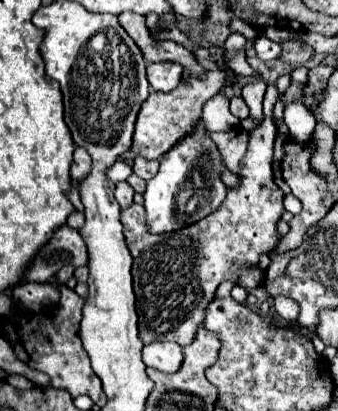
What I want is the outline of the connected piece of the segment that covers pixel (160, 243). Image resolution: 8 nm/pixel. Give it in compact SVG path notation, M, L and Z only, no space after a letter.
M269 84L263 100L263 114L265 122L249 132L249 150L245 158L241 160L241 170L237 172L241 184L239 188L229 188L229 194L225 196L225 202L209 214L207 218L177 230L173 234L161 234L161 236L149 236L145 228L145 210L139 204L131 204L129 208L121 210L121 224L125 242L133 256L133 290L137 296L135 308L139 316L139 338L143 344L155 342L155 340L171 340L181 346L187 346L193 342L197 334L197 326L203 322L203 308L215 298L215 290L223 280L237 280L237 274L243 264L257 264L261 254L269 254L277 244L277 222L283 214L283 194L281 188L273 180L273 142L277 136L275 124L273 124L273 104L277 100L277 86Z

